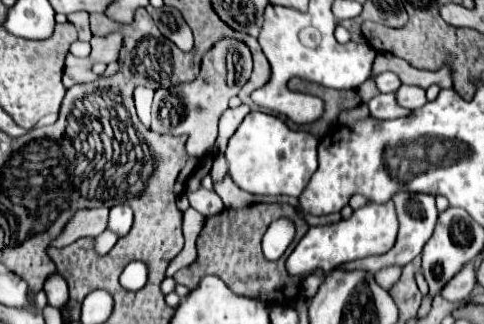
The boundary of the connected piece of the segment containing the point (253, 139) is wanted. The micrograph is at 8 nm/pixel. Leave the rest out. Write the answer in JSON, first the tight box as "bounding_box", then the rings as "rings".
{"bounding_box":[225,112,319,198],"rings":[[[251,112],[231,136],[225,158],[231,180],[245,192],[255,196],[293,196],[299,198],[307,188],[317,164],[319,142],[303,130],[291,130],[281,118]]]}

